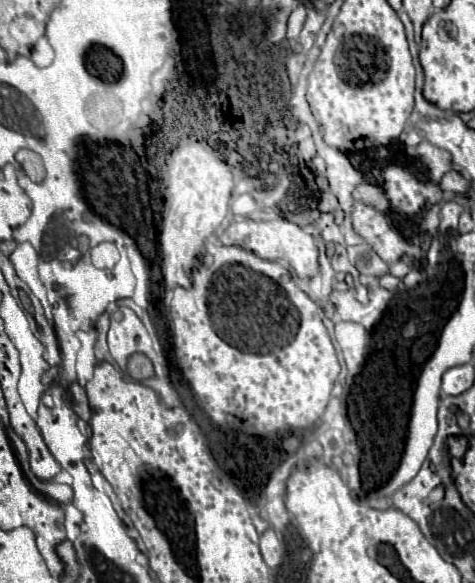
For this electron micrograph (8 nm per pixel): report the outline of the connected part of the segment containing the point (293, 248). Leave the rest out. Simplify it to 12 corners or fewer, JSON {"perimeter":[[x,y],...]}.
{"perimeter":[[286,219],[234,221],[224,245],[288,263],[300,279],[320,271],[310,233]]}

